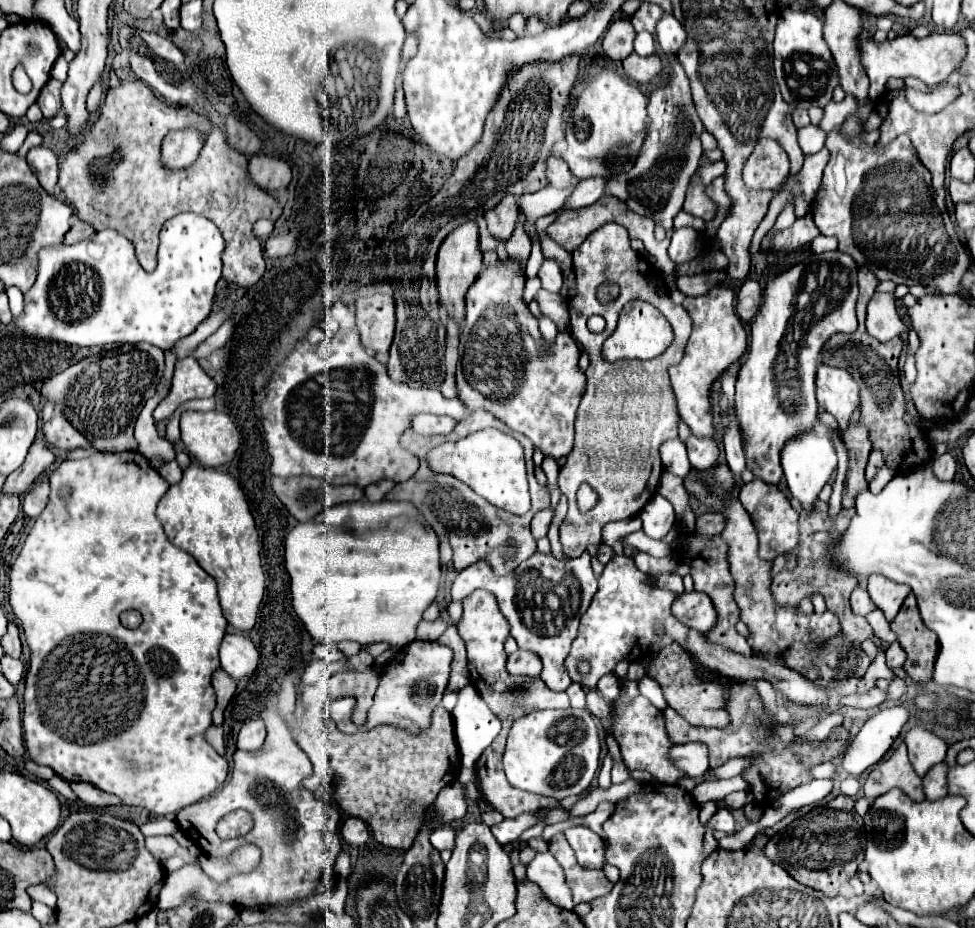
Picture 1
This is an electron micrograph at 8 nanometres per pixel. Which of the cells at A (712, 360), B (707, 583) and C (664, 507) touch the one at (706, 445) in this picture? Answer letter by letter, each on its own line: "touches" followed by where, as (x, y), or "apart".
A: touches (701, 436)
B: apart
C: apart

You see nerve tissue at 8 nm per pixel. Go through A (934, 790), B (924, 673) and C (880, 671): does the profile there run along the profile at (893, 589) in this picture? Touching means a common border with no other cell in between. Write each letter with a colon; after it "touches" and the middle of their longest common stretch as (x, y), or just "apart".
A: apart
B: touches (900, 606)
C: apart

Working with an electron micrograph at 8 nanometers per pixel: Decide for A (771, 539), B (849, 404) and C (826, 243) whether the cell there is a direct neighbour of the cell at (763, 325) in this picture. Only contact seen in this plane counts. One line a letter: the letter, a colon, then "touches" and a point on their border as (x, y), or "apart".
A: touches (765, 481)
B: touches (815, 387)
C: touches (825, 252)

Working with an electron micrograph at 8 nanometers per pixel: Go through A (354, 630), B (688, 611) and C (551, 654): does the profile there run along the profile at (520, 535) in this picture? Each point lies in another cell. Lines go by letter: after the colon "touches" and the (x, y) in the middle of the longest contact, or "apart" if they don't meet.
A: touches (415, 506)
B: apart
C: touches (492, 566)

